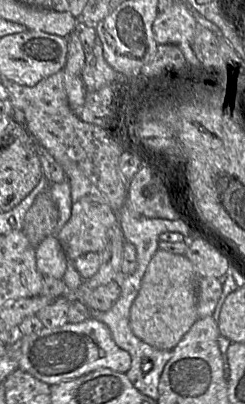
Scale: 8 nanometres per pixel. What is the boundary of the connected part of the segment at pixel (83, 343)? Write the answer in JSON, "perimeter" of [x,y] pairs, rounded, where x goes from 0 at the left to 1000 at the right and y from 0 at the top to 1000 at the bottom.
{"perimeter":[[[388,785],[229,812],[176,809],[147,824],[82,834],[78,913],[200,955],[322,936],[412,911],[510,926],[535,906],[527,874],[473,854],[437,804]]]}

